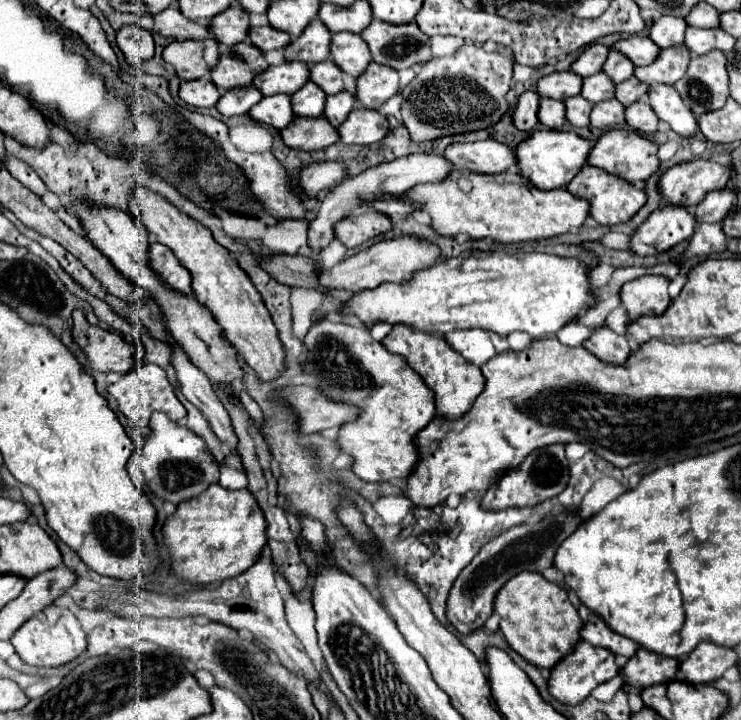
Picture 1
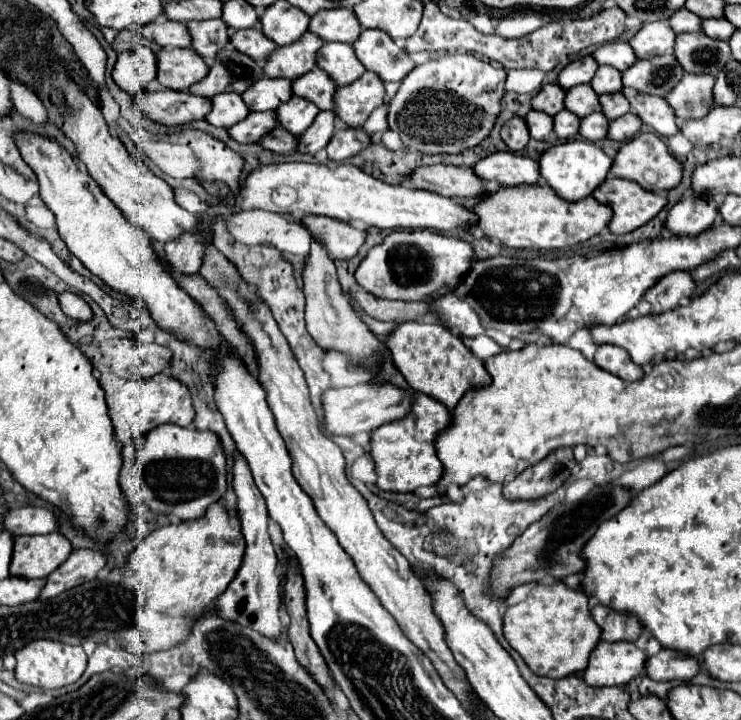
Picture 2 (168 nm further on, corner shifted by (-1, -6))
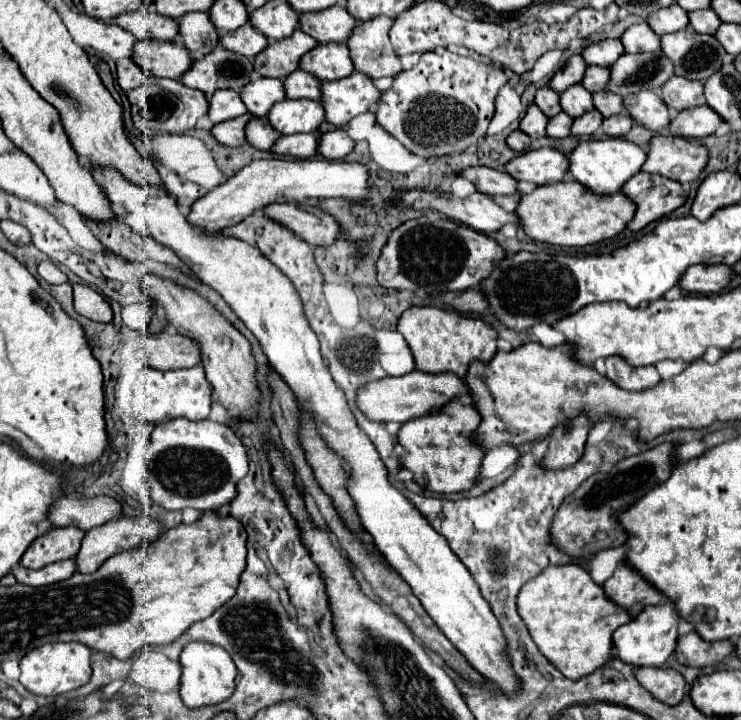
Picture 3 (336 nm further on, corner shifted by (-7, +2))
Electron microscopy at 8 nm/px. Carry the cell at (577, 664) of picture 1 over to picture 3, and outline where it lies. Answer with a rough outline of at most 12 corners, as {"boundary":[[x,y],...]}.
{"boundary":[[670,600],[644,606],[614,632],[632,666],[664,666],[680,616]]}

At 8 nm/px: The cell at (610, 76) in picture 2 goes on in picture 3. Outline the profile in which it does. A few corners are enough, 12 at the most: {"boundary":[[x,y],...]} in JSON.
{"boundary":[[590,66],[582,78],[588,92],[604,90],[608,68]]}

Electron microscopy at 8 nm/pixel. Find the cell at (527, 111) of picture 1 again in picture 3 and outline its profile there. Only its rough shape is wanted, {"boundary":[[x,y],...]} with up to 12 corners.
{"boundary":[[514,130],[506,144],[514,152],[524,152],[530,146],[530,138]]}

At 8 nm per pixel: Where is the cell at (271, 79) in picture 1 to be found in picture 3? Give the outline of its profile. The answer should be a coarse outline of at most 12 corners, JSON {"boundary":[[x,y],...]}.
{"boundary":[[254,78],[240,96],[250,114],[266,116],[284,98],[282,80]]}

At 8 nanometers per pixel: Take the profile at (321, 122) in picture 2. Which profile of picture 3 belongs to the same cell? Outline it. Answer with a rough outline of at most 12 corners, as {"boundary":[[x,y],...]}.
{"boundary":[[320,134],[280,136],[270,152],[308,160]]}

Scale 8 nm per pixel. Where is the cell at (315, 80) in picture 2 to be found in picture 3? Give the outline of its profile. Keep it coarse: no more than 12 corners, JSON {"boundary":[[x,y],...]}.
{"boundary":[[304,70],[284,78],[286,98],[320,100],[320,80]]}

